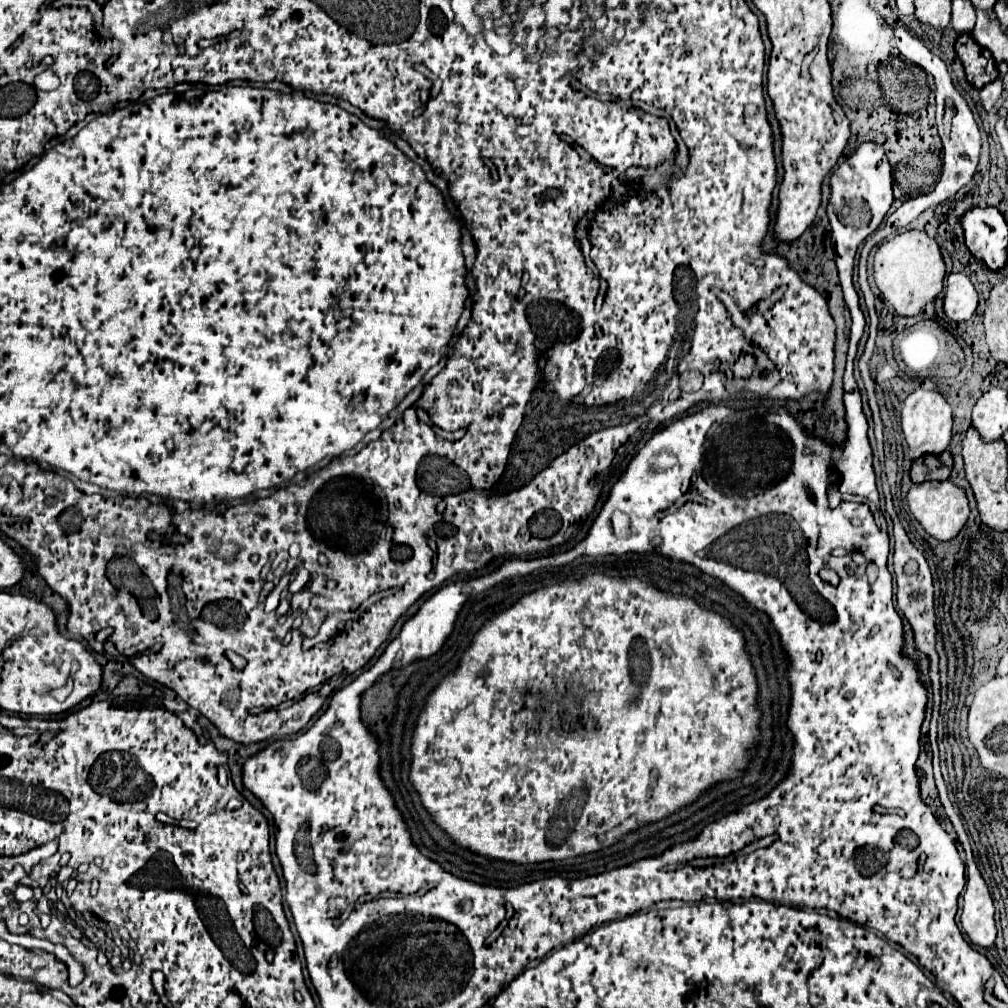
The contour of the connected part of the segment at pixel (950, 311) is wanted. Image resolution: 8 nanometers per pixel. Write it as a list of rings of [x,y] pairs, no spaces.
[[[949,274],[943,310],[953,322],[967,322],[977,310],[977,292],[965,274]]]

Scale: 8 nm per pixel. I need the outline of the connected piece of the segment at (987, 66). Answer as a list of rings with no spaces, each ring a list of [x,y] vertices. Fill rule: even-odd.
[[[961,34],[957,38],[955,52],[965,68],[965,78],[971,86],[983,88],[999,76],[991,52],[987,52],[987,48],[981,48],[969,34]]]

